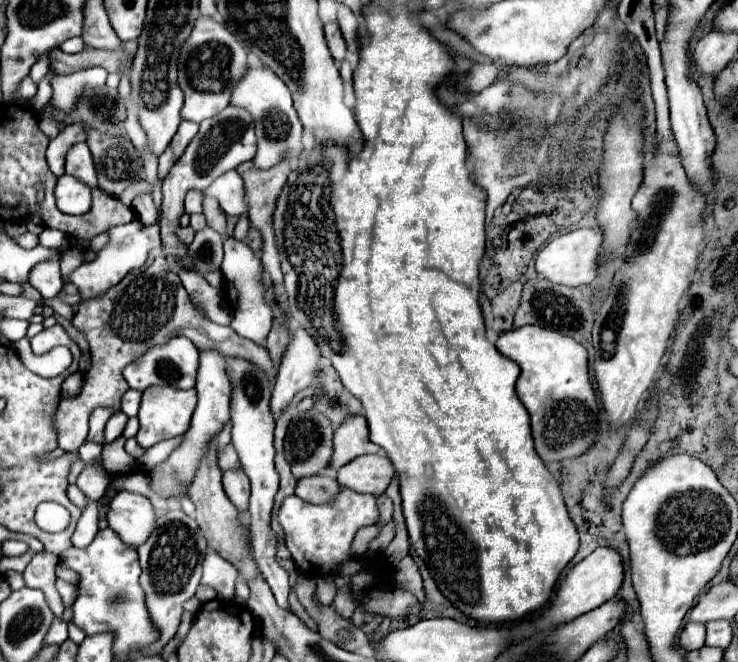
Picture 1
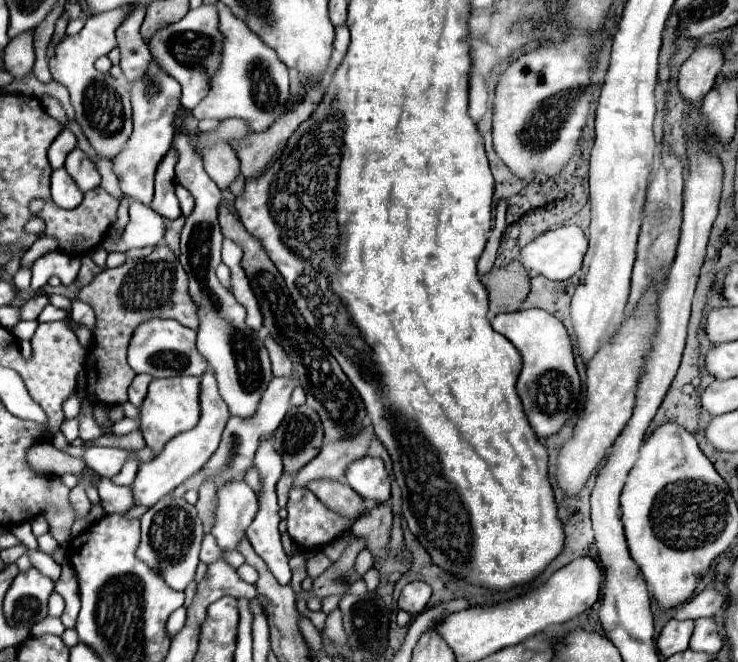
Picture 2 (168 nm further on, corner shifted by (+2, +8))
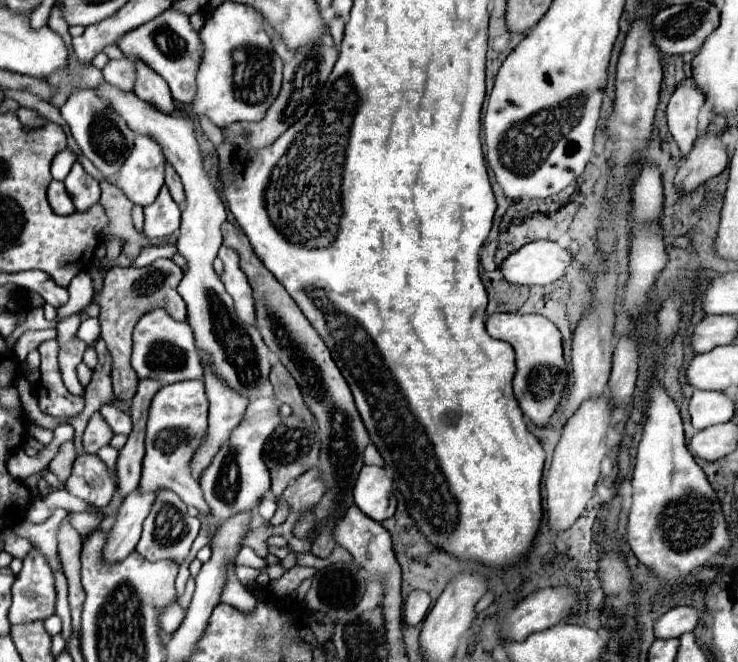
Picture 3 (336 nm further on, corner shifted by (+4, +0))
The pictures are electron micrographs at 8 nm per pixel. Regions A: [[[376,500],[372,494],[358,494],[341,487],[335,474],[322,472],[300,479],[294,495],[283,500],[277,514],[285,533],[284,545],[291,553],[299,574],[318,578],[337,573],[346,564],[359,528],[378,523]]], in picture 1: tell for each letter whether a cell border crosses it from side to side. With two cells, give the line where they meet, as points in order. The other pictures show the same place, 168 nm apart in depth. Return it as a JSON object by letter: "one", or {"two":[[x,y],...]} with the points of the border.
{"A":{"two":[[342,487],[334,499],[326,504],[311,503],[294,495]]}}

